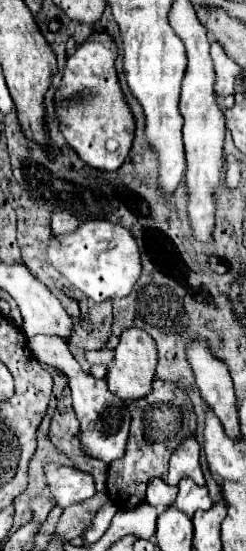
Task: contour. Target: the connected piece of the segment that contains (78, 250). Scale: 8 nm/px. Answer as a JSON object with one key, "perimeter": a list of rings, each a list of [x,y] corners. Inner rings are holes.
{"perimeter":[[[86,221],[78,231],[54,237],[48,247],[48,259],[52,267],[70,281],[72,287],[80,289],[96,303],[126,297],[142,271],[140,249],[132,231],[110,221]]]}

